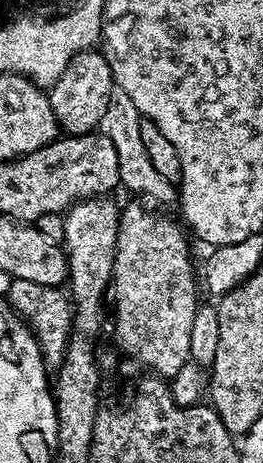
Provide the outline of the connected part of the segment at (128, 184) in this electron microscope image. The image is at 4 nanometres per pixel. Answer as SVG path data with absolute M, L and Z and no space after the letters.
M113 86L110 93L110 105L106 105L106 117L102 117L99 130L110 141L114 141L114 150L118 152L118 173L120 174L120 187L123 190L133 191L137 200L151 205L156 209L168 209L177 202L177 184L166 181L166 177L155 171L154 164L150 162L150 157L142 142L142 125L140 110L138 105L134 105L134 100L126 93L126 89Z

